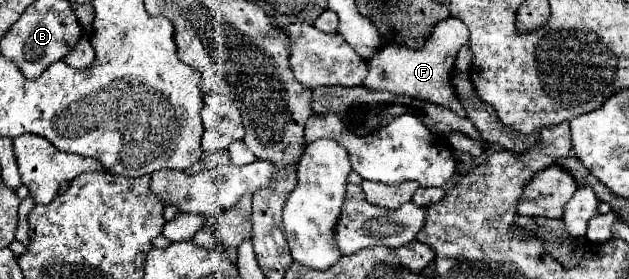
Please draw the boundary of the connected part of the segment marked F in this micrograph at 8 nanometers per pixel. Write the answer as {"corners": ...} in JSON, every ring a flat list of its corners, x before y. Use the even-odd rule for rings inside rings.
{"corners":[[448,17,434,27,430,39,422,49,414,51,402,45,384,45,374,57,366,61,368,77,364,79,362,85,368,87,370,91,388,91,392,95,406,95,448,107,456,115,466,115,462,103,458,103,458,97,454,95,454,85,452,85,456,53,466,43,468,43,468,27,460,19]]}

